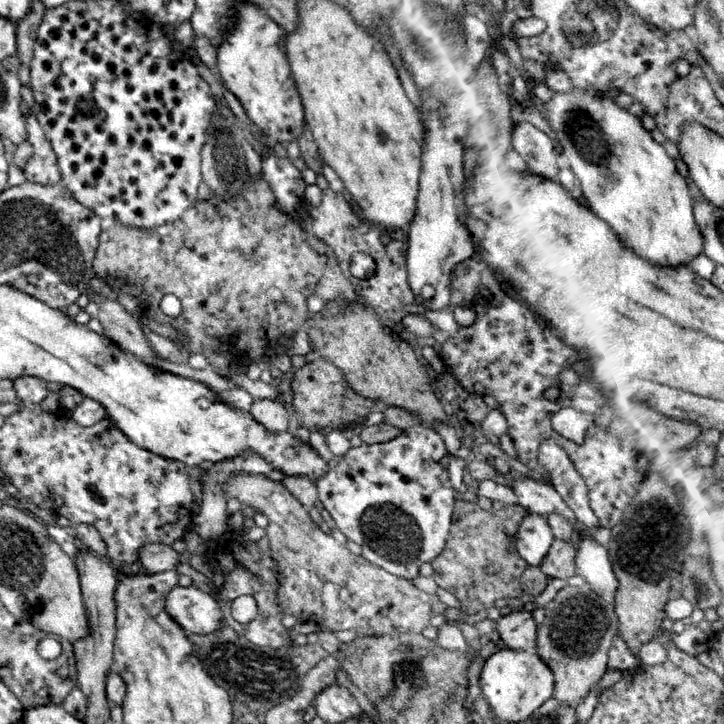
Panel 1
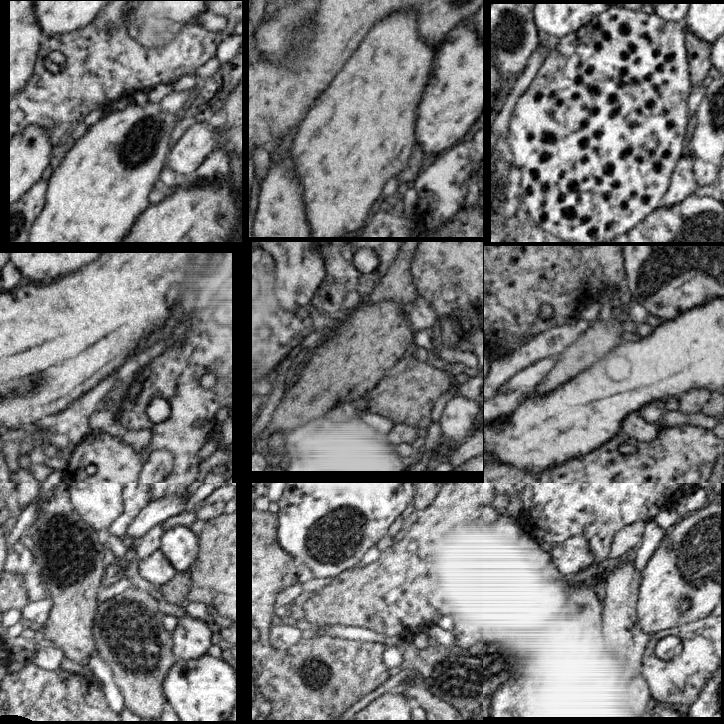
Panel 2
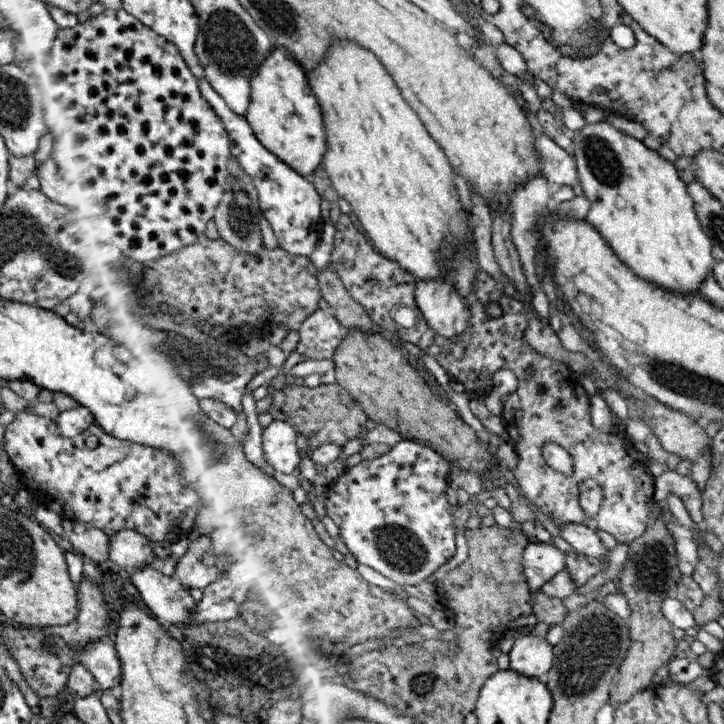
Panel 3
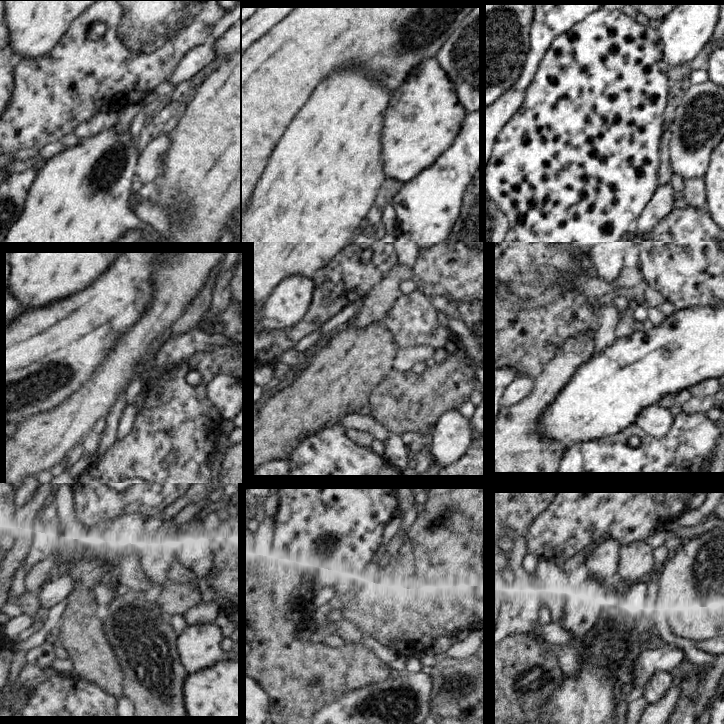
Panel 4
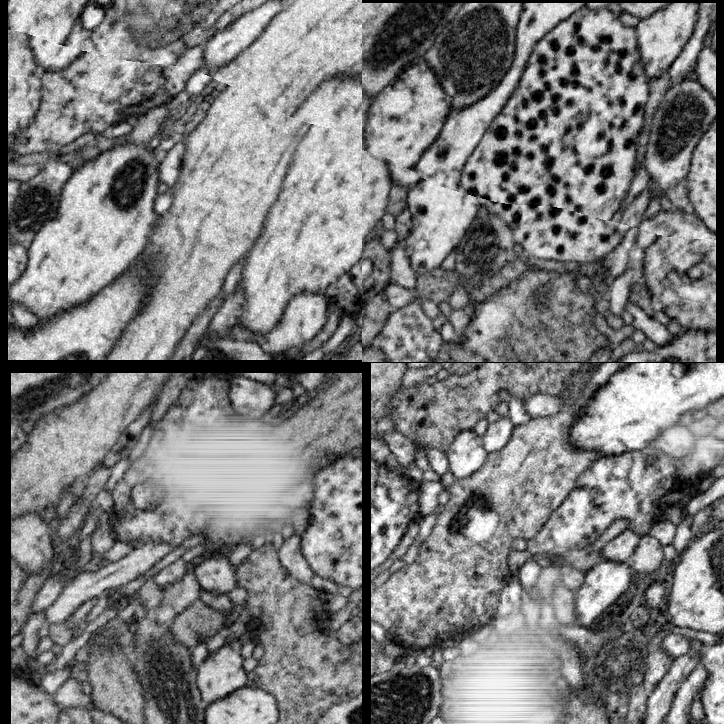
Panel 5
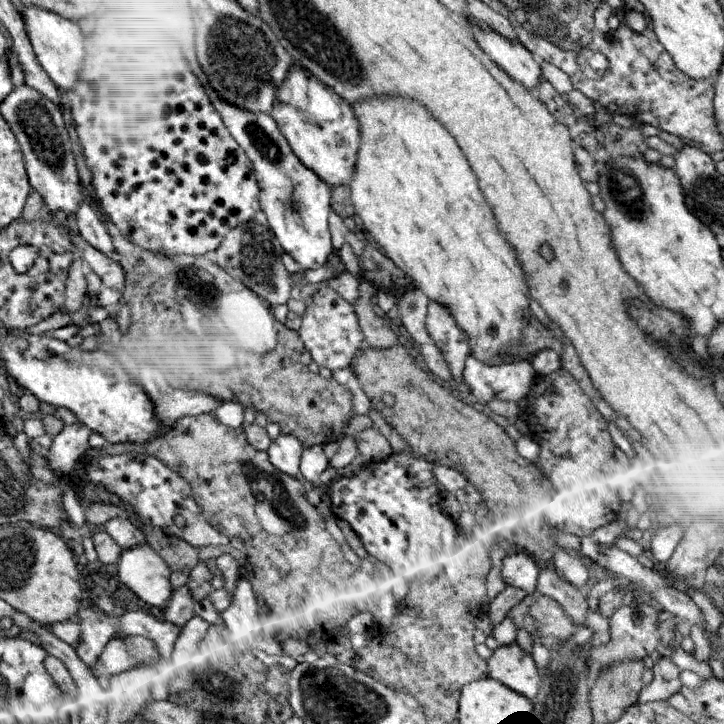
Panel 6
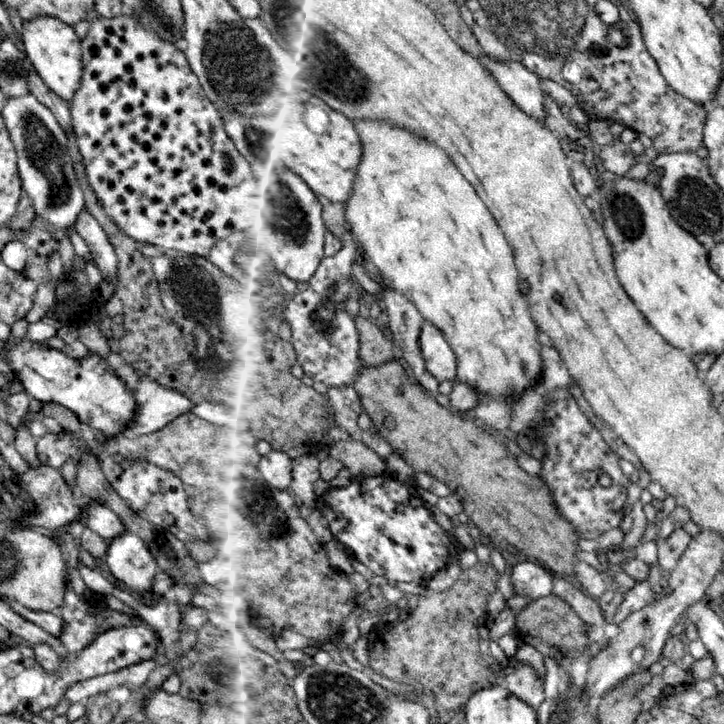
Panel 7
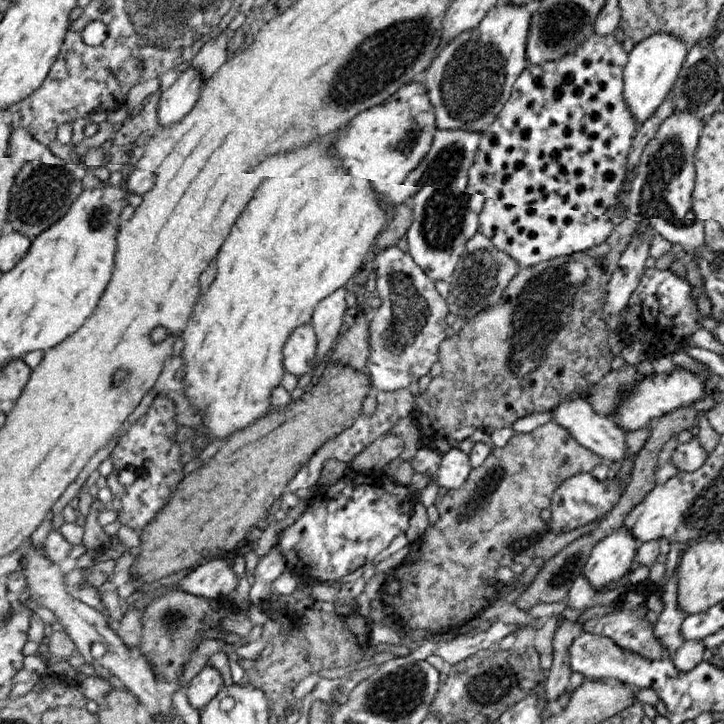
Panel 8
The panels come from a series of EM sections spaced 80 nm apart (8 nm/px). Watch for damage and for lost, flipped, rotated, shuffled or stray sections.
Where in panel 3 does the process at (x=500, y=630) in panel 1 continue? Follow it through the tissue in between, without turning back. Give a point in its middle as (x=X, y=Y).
(x=529, y=655)

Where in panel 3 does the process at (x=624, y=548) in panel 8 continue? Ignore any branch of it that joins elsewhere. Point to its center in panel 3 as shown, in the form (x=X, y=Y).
(x=166, y=601)

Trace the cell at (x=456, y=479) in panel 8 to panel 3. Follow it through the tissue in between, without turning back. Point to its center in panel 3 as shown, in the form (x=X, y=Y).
(x=279, y=446)

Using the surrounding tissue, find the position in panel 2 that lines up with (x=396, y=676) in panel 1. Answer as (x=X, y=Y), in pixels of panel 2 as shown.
(x=333, y=677)

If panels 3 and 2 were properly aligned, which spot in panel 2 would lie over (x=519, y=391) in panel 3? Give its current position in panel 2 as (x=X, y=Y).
(x=197, y=395)

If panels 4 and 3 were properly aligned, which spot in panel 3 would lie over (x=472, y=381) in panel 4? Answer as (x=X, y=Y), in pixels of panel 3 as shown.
(x=258, y=397)

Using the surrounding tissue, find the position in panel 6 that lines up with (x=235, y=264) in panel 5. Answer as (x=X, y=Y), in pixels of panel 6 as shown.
(x=516, y=261)

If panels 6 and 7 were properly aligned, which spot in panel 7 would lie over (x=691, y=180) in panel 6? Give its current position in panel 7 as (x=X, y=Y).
(x=681, y=190)

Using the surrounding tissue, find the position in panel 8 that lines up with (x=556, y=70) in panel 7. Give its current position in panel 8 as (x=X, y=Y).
(x=155, y=62)

